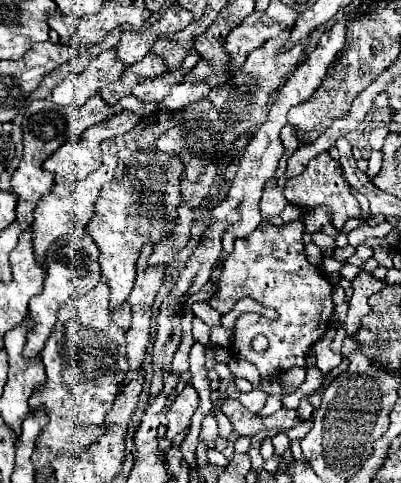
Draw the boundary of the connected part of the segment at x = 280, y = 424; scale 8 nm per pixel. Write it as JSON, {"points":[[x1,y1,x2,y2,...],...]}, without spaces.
{"points":[[281,408,281,410,277,410,275,414,267,416,263,422,265,422,265,428,281,428,281,430,289,430,289,428,301,424,303,420,297,418,297,410,285,410,285,408]]}

